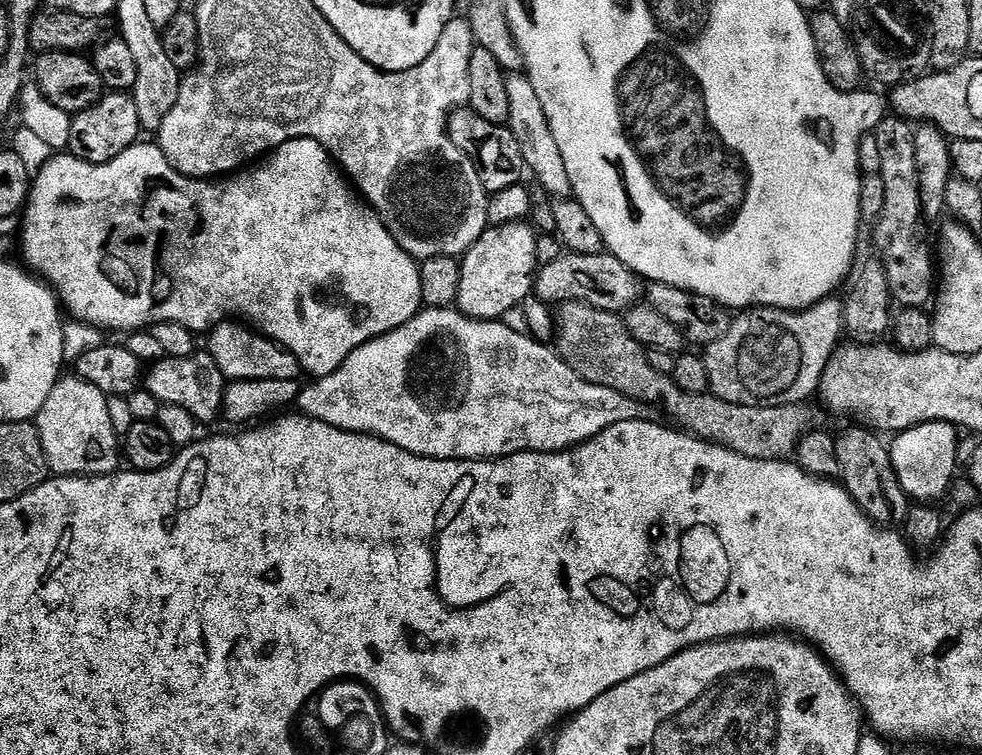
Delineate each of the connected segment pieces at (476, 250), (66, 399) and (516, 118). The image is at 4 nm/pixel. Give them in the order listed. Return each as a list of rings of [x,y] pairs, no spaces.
[[[521,222],[519,224],[498,224],[489,226],[484,229],[484,232],[478,238],[478,242],[474,242],[474,246],[470,246],[470,250],[465,252],[460,260],[460,273],[462,274],[462,282],[458,286],[458,298],[455,302],[455,307],[464,315],[469,316],[471,320],[495,320],[499,321],[501,316],[506,314],[512,307],[521,306],[527,296],[533,295],[534,292],[534,277],[538,271],[538,259],[536,260],[536,232],[531,228],[531,223]]]
[[[79,378],[61,379],[54,386],[50,398],[42,406],[42,410],[36,415],[36,429],[40,431],[40,441],[44,458],[49,469],[52,468],[57,477],[61,476],[110,476],[117,471],[122,464],[122,452],[116,449],[116,428],[112,425],[112,412],[108,409],[109,397],[104,395],[98,386],[92,386],[90,382]]]
[[[512,74],[505,82],[507,101],[509,103],[509,120],[506,125],[518,138],[518,146],[522,146],[522,158],[525,169],[536,175],[536,180],[549,192],[552,198],[568,198],[572,196],[570,174],[566,174],[566,161],[562,158],[562,150],[558,150],[558,142],[554,142],[554,133],[550,130],[550,122],[546,122],[546,110],[542,110],[542,102],[538,102],[538,94],[526,74]]]

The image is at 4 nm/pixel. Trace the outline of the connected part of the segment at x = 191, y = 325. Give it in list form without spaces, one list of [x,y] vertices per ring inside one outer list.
[[[308,136],[287,140],[263,161],[265,164],[261,168],[249,167],[219,182],[212,178],[182,175],[174,170],[174,166],[170,166],[159,143],[144,143],[131,144],[122,150],[122,154],[118,154],[118,158],[105,164],[91,164],[71,154],[52,154],[31,181],[26,207],[22,212],[24,229],[20,232],[20,244],[24,247],[23,263],[39,279],[51,285],[67,315],[69,312],[74,319],[84,324],[93,324],[96,328],[113,328],[116,332],[128,332],[131,328],[147,329],[162,322],[178,322],[178,326],[186,326],[194,334],[207,333],[218,324],[239,318],[260,335],[267,336],[294,354],[301,369],[305,373],[309,372],[309,377],[319,378],[334,374],[334,370],[338,370],[350,353],[358,350],[358,346],[410,322],[422,311],[424,299],[419,263],[406,250],[402,250],[402,246],[398,246],[390,230],[386,230],[379,216],[361,199],[331,154],[316,140]]]

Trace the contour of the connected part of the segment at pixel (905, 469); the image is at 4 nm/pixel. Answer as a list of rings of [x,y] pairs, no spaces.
[[[936,421],[899,433],[893,439],[895,441],[891,441],[891,464],[909,499],[920,504],[930,504],[945,494],[956,470],[956,460],[958,461],[960,443],[958,444],[957,435],[959,433],[955,425]]]

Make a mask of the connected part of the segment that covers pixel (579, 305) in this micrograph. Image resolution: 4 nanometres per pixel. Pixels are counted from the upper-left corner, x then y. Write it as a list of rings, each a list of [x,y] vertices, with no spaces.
[[[568,300],[555,309],[554,317],[554,351],[566,366],[570,366],[570,370],[574,370],[574,374],[578,374],[591,384],[618,390],[618,394],[626,394],[626,398],[651,404],[657,413],[665,412],[677,429],[687,432],[689,436],[695,436],[697,440],[707,440],[709,444],[721,444],[723,448],[728,448],[731,452],[737,452],[751,460],[784,460],[795,453],[798,442],[813,427],[812,412],[804,404],[785,404],[782,408],[755,408],[738,406],[734,402],[726,402],[711,394],[683,392],[672,381],[669,373],[659,372],[654,370],[654,366],[650,366],[645,347],[630,336],[630,331],[617,313],[598,310],[577,300]]]

